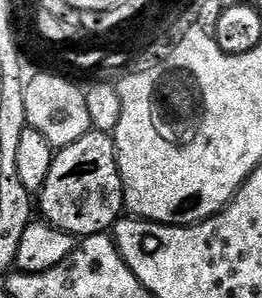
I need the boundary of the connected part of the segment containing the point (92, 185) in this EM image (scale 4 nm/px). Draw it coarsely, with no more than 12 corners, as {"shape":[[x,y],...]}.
{"shape":[[114,138],[64,146],[39,192],[44,220],[77,239],[125,208]]}

